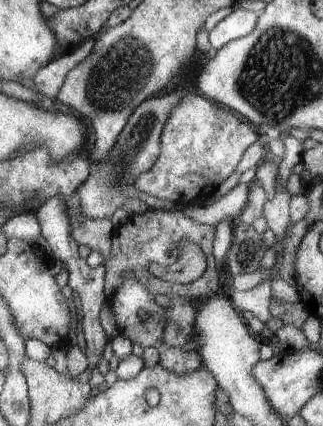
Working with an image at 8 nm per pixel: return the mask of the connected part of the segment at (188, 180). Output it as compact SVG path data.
M186 93L164 123L160 157L150 171L136 179L134 189L180 207L194 205L194 201L212 197L218 183L222 183L234 171L242 153L254 141L256 133L232 111L200 95Z

